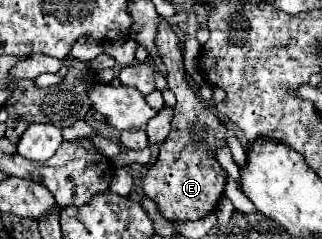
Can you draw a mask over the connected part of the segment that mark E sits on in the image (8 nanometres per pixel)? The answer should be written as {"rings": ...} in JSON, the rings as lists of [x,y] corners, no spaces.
{"rings":[[[162,23],[158,27],[156,45],[168,71],[168,89],[176,95],[176,107],[170,135],[166,137],[166,141],[162,141],[156,163],[146,171],[144,193],[158,205],[160,213],[168,221],[196,221],[198,217],[206,217],[206,213],[212,213],[224,195],[228,173],[218,163],[218,149],[228,145],[226,129],[220,117],[210,107],[206,107],[206,103],[188,83],[182,61],[180,37],[170,29],[168,23]]]}

